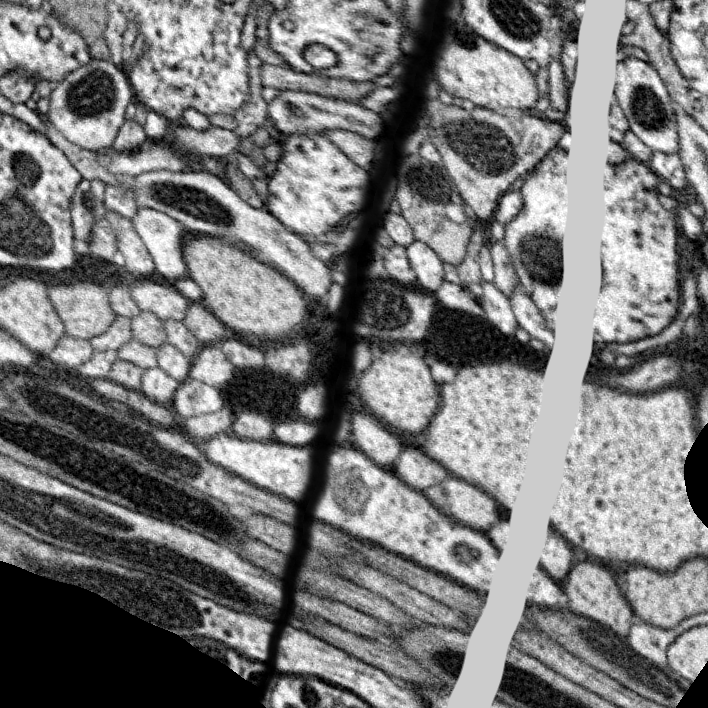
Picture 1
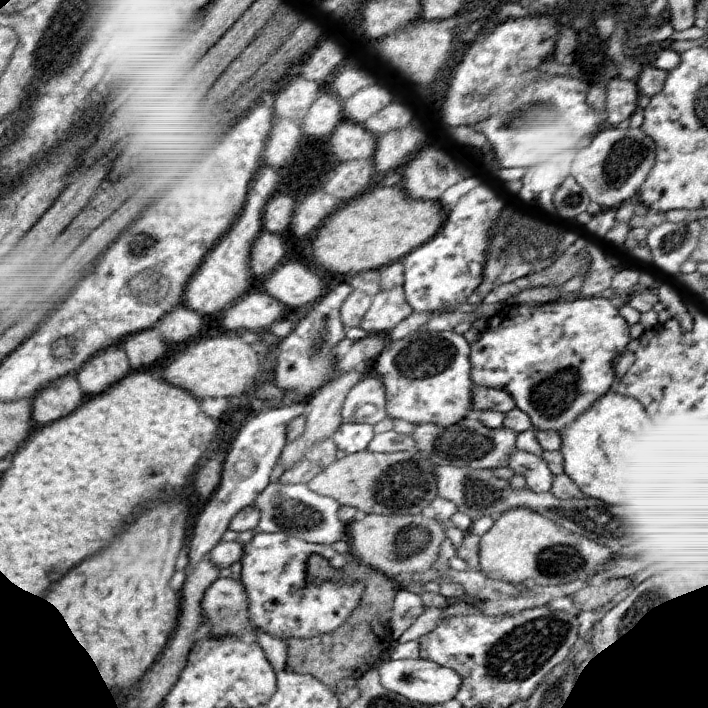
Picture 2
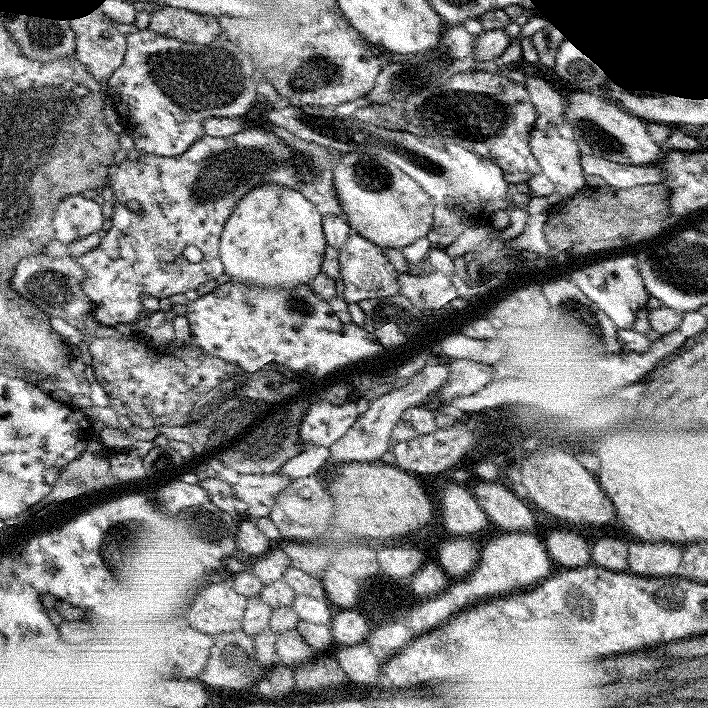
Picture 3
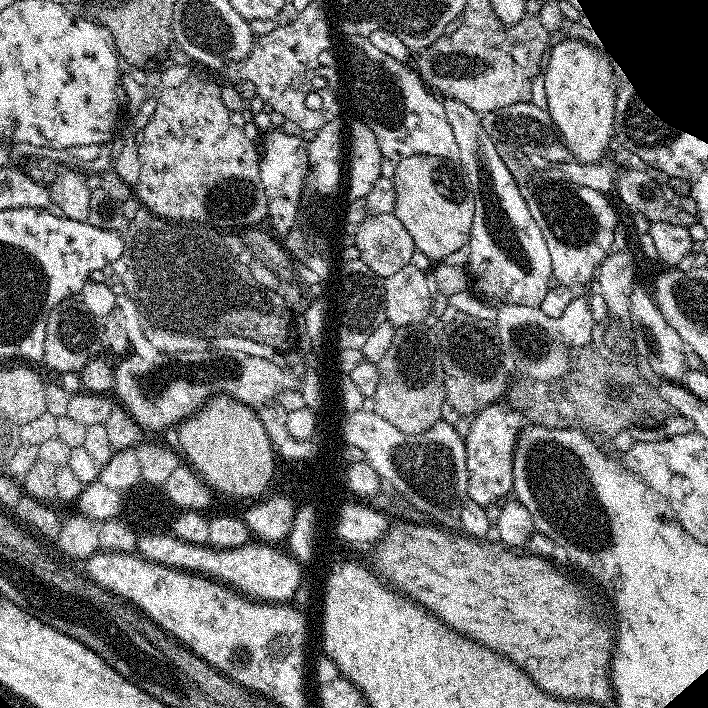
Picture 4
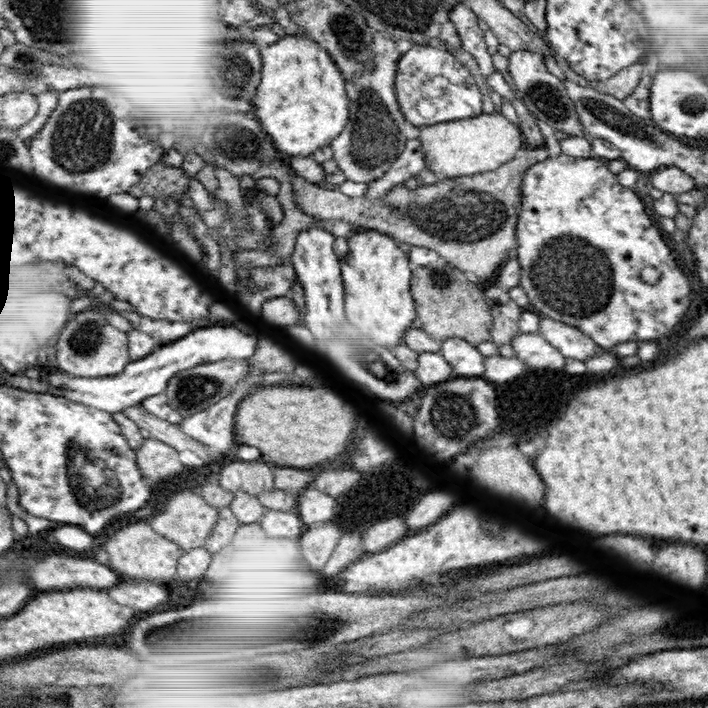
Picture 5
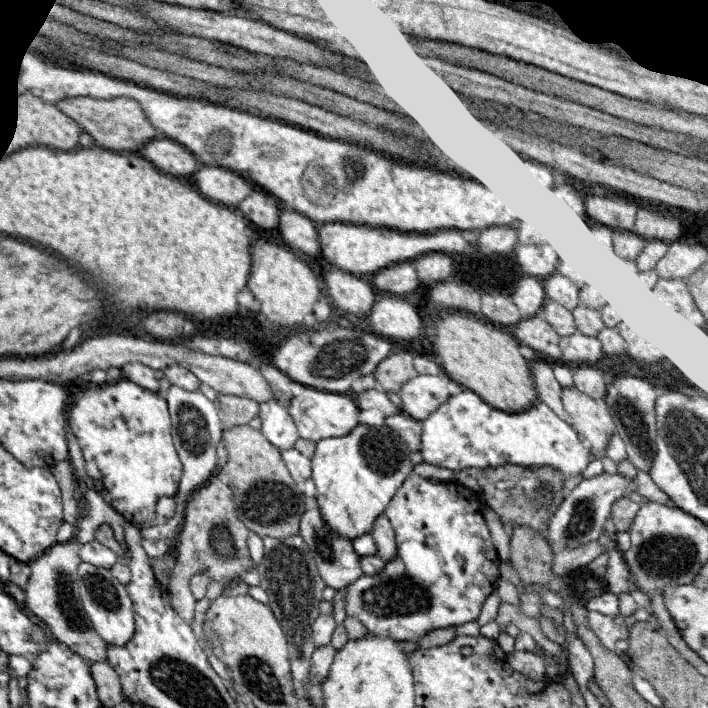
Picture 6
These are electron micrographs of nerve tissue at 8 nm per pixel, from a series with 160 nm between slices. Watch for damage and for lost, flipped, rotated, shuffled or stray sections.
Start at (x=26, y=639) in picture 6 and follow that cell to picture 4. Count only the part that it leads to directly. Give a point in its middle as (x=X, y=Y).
(x=673, y=241)

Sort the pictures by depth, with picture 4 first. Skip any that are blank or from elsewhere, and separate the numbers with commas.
4, 3, 2, 6, 1, 5

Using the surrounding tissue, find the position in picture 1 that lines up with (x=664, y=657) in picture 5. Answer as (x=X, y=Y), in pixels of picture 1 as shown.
(x=370, y=653)

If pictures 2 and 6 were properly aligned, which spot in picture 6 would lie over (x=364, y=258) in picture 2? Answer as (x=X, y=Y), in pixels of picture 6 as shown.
(x=446, y=348)

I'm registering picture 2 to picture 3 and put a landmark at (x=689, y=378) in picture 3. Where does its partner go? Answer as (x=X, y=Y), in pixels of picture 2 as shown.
(x=166, y=527)

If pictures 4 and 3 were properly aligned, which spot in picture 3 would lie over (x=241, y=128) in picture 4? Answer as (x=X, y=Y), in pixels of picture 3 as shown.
(x=165, y=329)

